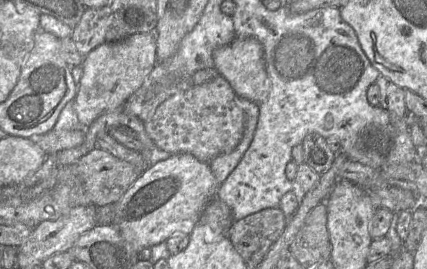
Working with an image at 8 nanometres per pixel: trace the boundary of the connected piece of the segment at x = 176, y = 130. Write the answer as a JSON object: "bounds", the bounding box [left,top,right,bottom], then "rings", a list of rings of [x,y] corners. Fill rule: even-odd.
{"bounds":[144,74,244,163],"rings":[[[220,74],[201,85],[194,85],[174,94],[161,103],[153,116],[144,122],[145,131],[155,145],[171,155],[189,153],[209,163],[217,156],[231,153],[240,143],[244,132],[244,113],[236,103],[234,90]]]}

